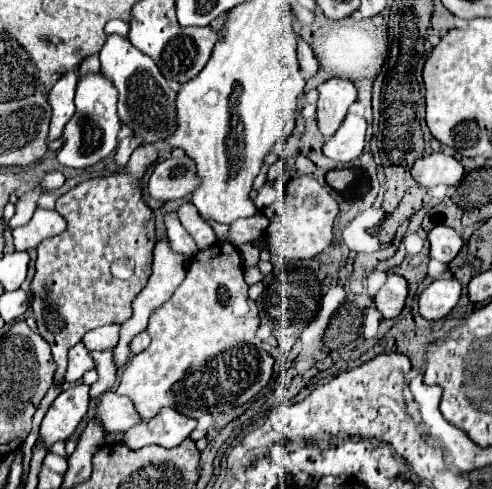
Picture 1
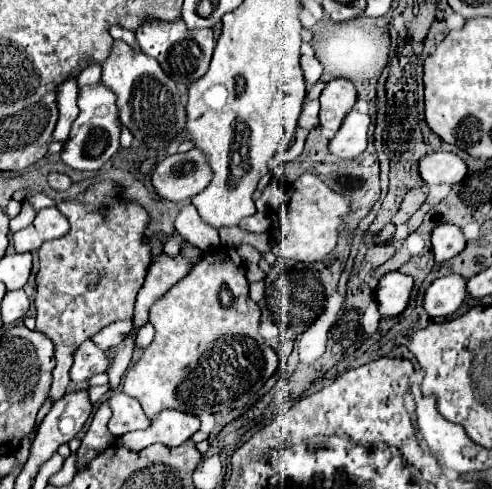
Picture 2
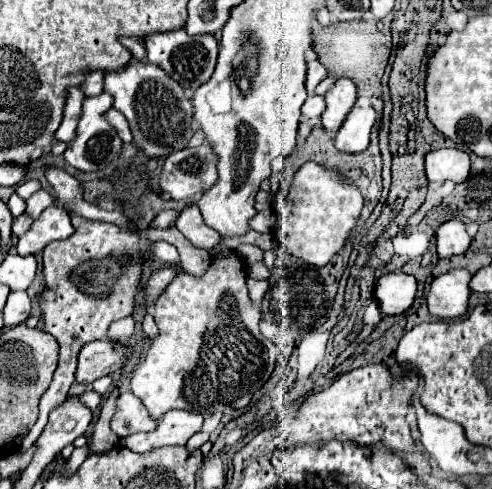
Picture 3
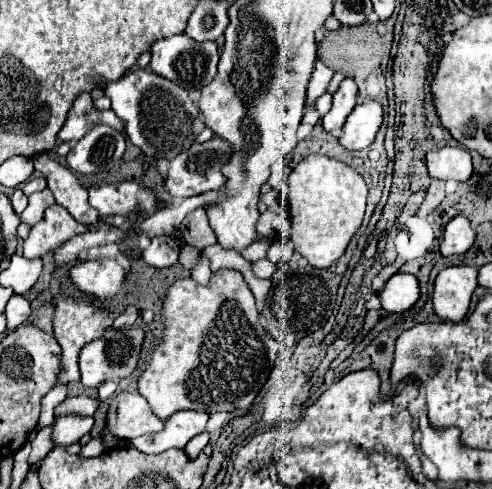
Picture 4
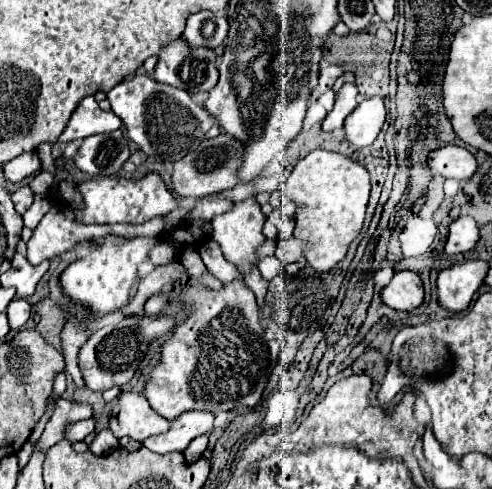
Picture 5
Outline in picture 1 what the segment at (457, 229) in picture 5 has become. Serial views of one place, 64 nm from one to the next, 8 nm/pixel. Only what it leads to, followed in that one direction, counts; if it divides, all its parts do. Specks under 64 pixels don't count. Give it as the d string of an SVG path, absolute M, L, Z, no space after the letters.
M434 226L428 234L428 242L430 242L430 258L446 264L450 264L464 246L460 234L456 234L448 226Z

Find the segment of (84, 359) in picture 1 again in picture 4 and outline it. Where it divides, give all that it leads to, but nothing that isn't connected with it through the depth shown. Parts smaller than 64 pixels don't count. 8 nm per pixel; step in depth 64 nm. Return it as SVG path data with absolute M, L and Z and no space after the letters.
M108 328L106 334L90 344L86 344L80 352L80 382L84 386L98 388L104 380L122 380L128 378L138 362L138 354L142 348L144 340L144 330L142 328L128 328L128 330L114 330Z

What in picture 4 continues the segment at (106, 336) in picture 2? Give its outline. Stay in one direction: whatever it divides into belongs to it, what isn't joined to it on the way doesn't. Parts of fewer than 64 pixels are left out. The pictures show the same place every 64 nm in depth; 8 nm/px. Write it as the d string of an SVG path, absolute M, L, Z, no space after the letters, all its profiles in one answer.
M130 308L126 314L122 314L120 318L114 320L114 328L130 328L138 318L138 312L134 308Z

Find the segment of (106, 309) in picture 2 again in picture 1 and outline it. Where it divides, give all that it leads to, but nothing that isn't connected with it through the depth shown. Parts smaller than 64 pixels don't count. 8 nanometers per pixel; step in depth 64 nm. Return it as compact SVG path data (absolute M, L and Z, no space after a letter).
M142 142L130 156L124 170L90 178L80 182L70 192L62 194L56 200L56 210L68 222L66 232L54 238L46 238L38 244L38 258L36 258L36 274L30 284L32 292L32 310L38 322L38 334L50 344L52 358L58 364L56 382L64 382L66 372L66 356L68 350L82 340L88 330L106 326L106 324L122 324L132 316L132 300L142 292L150 274L152 274L152 250L156 244L154 232L154 214L152 208L146 204L140 182L150 166L158 160L158 148L154 144Z

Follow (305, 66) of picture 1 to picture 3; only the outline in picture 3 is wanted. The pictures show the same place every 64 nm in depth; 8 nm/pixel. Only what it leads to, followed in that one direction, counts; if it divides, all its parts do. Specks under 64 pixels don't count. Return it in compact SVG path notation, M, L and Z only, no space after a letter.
M308 54L308 76L306 76L306 88L308 96L314 94L316 84L320 84L326 78L326 68L316 60L314 54Z

